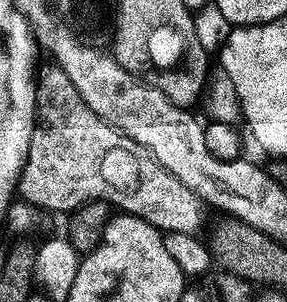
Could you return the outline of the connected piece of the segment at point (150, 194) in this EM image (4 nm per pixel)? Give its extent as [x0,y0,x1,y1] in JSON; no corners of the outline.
[17,63,203,234]

